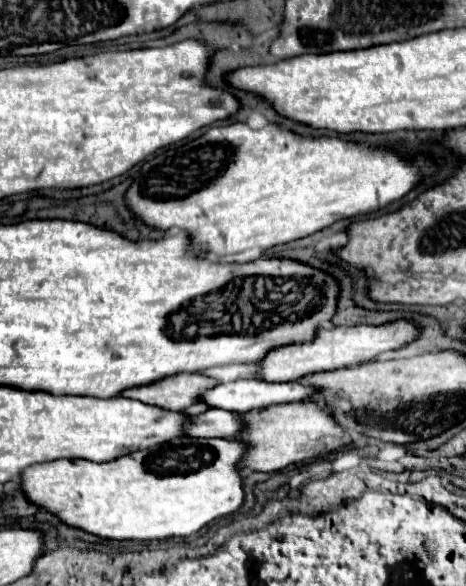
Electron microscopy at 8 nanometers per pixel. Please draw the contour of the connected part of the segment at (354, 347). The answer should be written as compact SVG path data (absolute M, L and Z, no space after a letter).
M398 320L384 326L334 326L334 328L318 328L310 342L302 344L286 344L266 352L266 356L258 362L258 376L264 382L292 382L302 380L306 374L328 372L338 368L356 366L376 358L382 352L402 348L418 336L418 328L412 322Z

